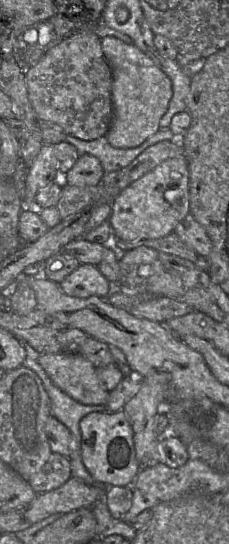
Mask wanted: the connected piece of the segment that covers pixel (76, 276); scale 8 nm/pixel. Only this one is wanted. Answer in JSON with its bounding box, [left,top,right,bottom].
[59,263,114,298]

